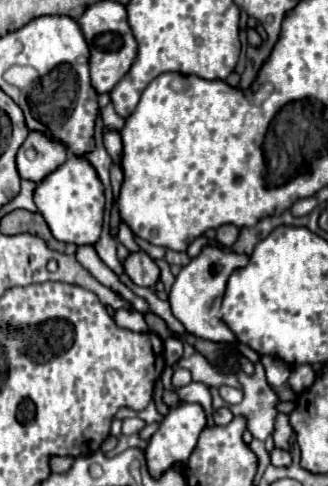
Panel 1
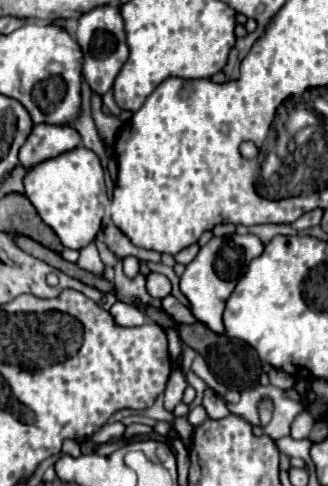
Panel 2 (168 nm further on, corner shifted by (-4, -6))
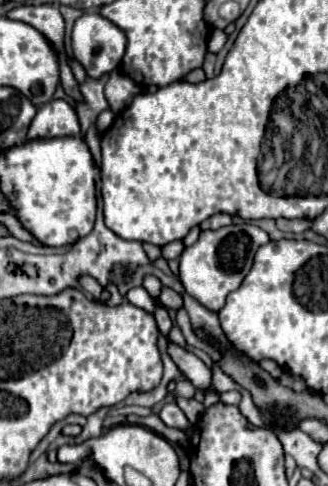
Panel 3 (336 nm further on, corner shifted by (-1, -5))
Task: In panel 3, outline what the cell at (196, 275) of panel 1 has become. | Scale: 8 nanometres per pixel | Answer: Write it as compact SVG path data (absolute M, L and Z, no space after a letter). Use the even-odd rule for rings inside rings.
M229 224L219 230L203 230L199 240L185 248L179 264L179 278L185 290L207 310L219 312L231 290L237 290L253 266L259 246L269 242L269 234L253 224Z

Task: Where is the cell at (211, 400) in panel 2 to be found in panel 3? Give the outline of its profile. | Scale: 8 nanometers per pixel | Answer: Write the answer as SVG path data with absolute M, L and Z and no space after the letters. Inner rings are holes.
M175 342L167 344L167 352L195 388L207 388L211 384L211 370L193 352L177 346Z

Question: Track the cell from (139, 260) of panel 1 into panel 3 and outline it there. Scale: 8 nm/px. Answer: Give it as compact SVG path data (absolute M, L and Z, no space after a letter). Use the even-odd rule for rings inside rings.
M163 288L159 300L161 300L161 304L163 304L165 308L171 308L171 310L183 308L183 298L181 298L175 290L171 290L171 288Z

